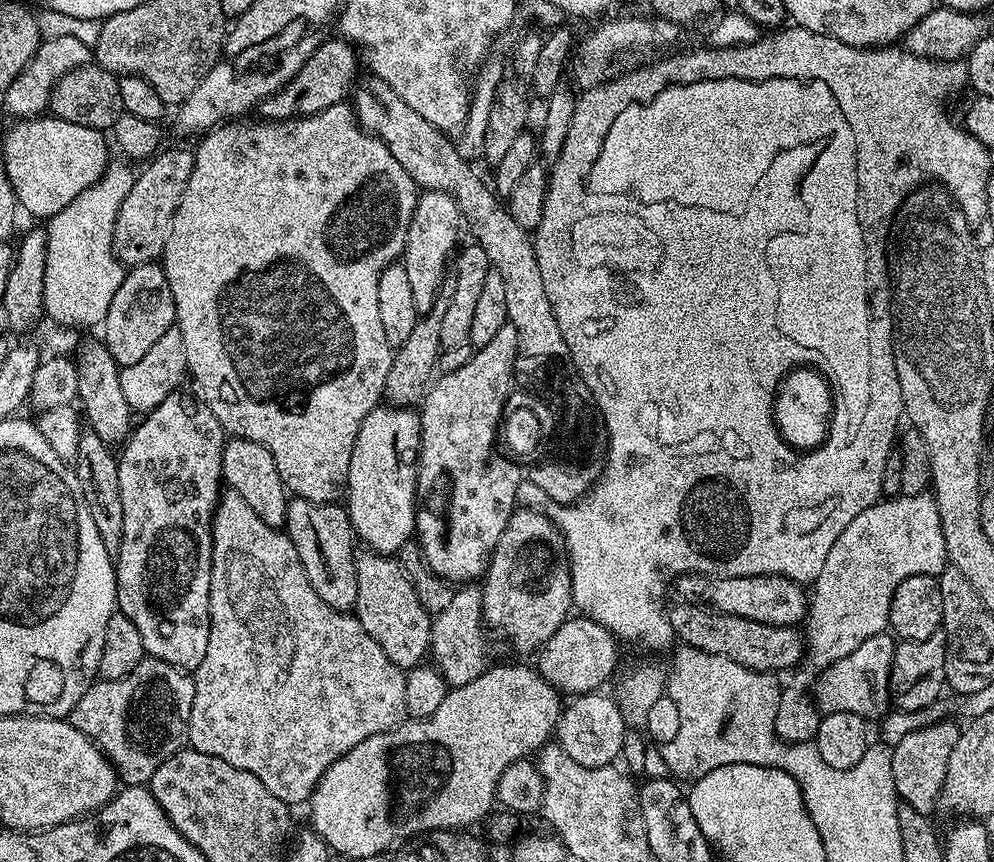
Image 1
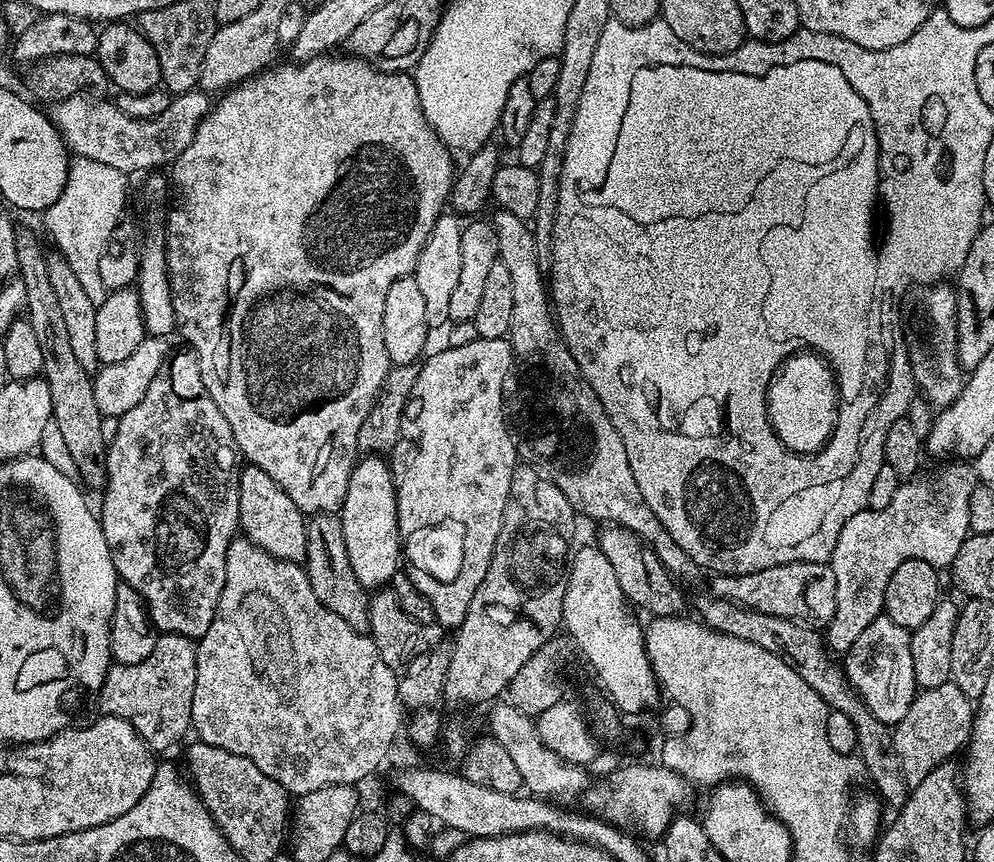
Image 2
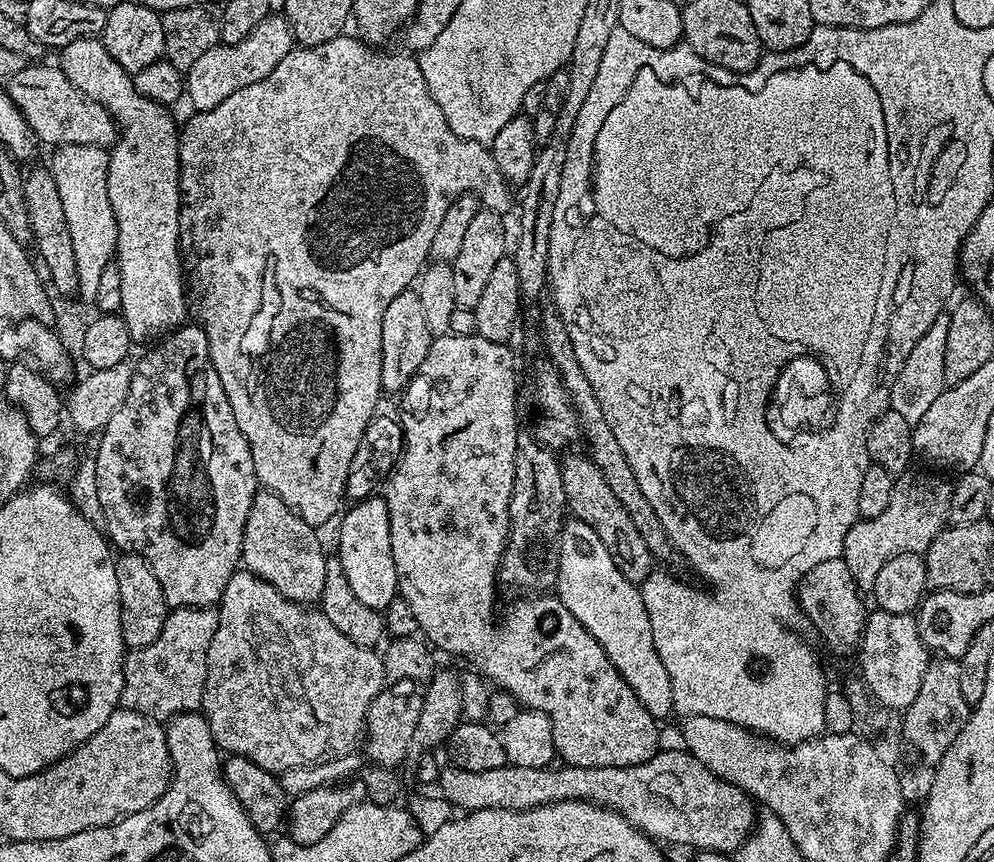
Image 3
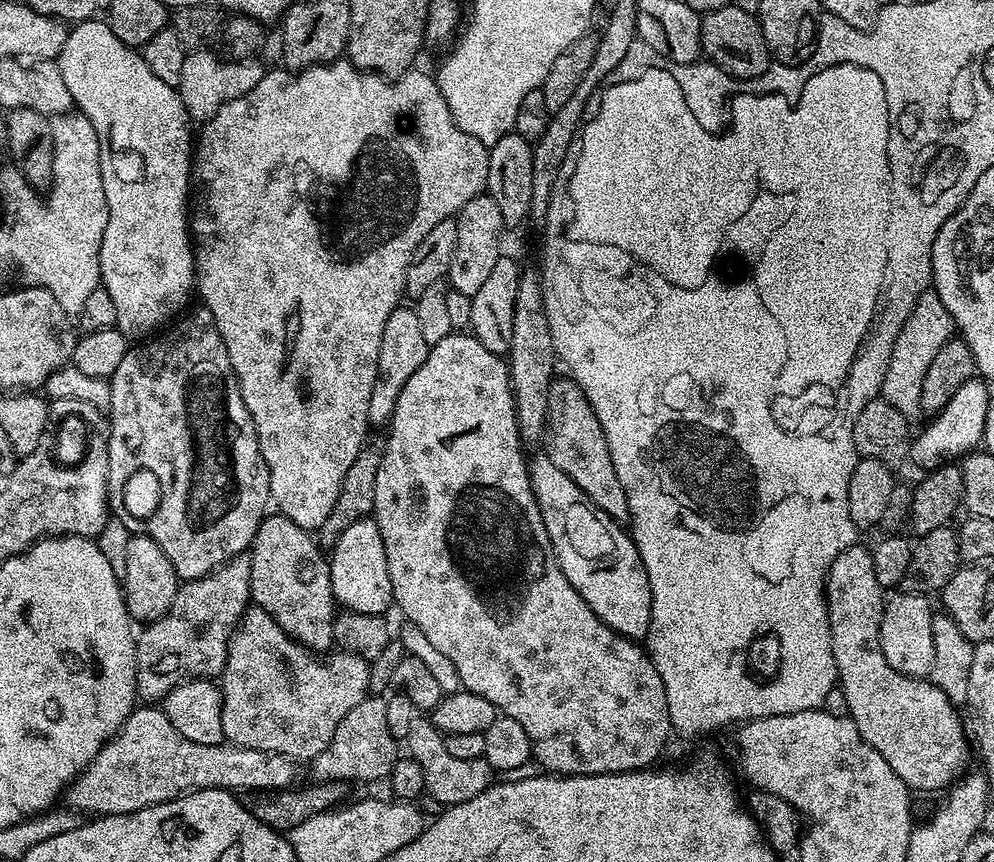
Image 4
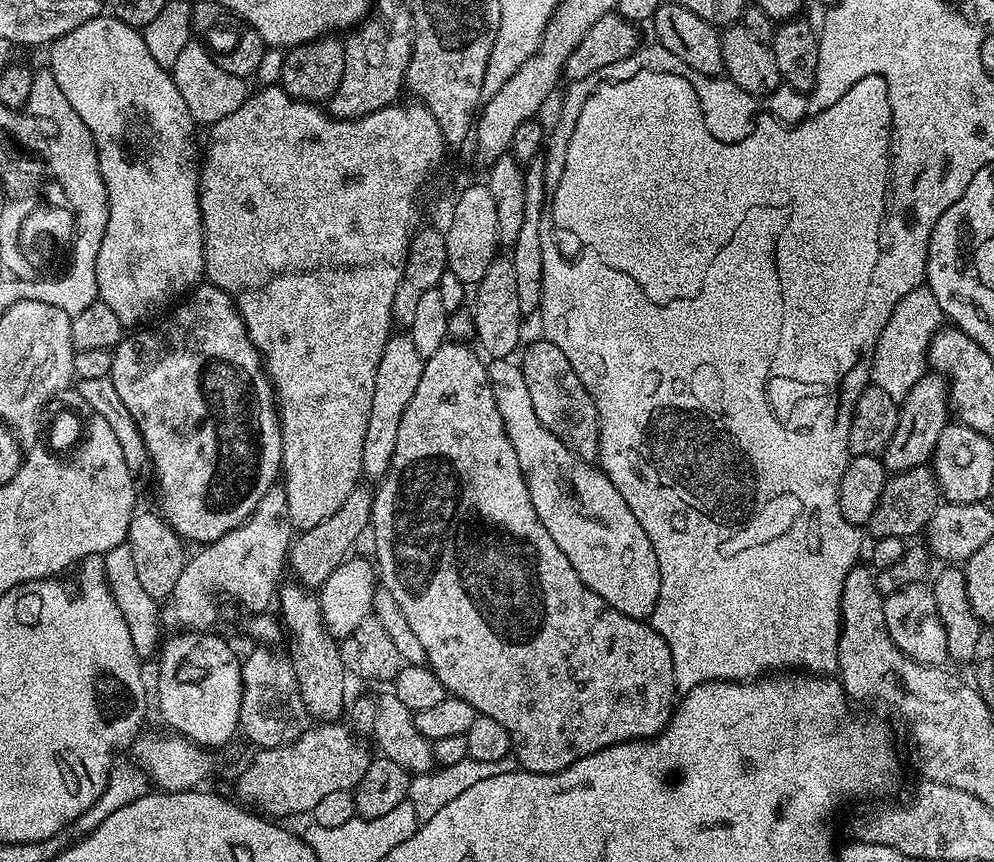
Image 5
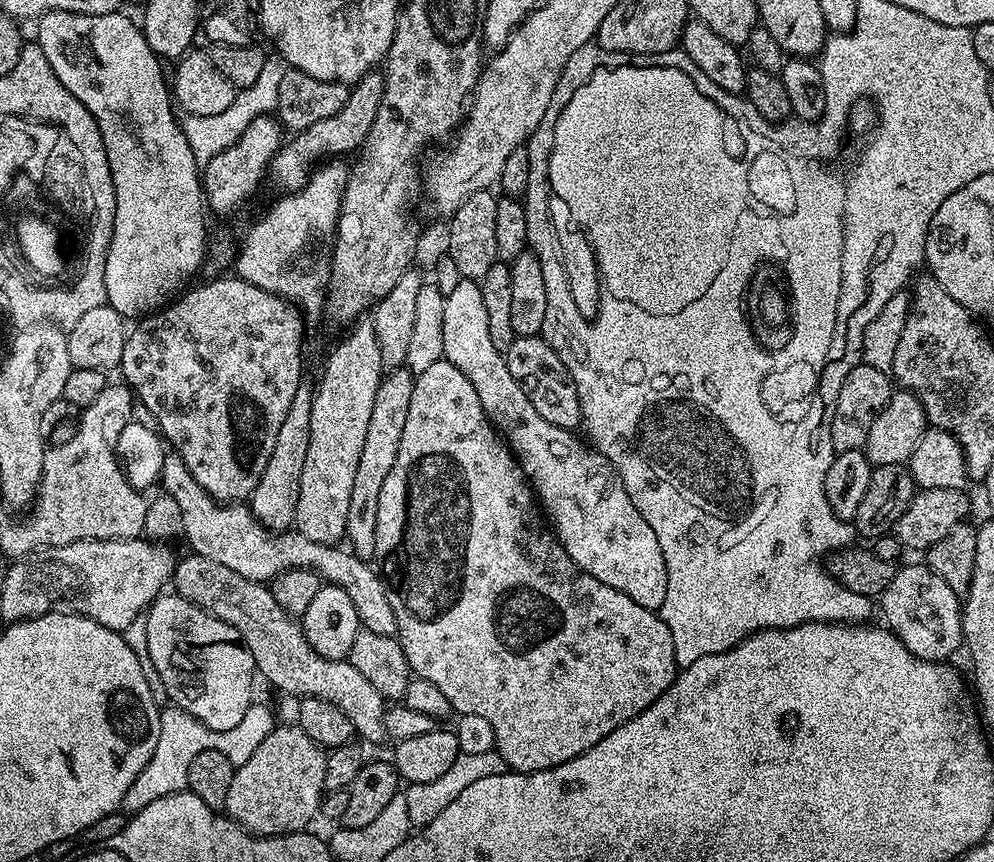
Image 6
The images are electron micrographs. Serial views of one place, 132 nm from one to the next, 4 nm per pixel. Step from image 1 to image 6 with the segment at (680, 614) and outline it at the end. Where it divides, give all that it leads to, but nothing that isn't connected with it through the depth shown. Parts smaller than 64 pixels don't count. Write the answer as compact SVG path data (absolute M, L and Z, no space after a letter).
M543 335L516 336L503 354L506 370L510 370L514 382L522 386L522 394L530 398L530 406L534 406L534 410L538 410L538 414L542 414L546 422L569 430L581 427L580 403L574 382L562 358L558 358L556 351L544 341Z

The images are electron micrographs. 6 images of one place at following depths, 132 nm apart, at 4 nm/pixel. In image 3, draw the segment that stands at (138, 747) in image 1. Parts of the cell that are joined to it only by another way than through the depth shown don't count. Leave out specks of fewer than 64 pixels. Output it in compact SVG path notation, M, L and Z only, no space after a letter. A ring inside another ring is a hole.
M215 607L171 609L162 626L162 634L158 634L152 644L133 648L125 655L121 705L161 722L167 722L183 712L197 711L203 705L204 691L200 684L196 684L196 692L192 692L196 672L188 672L188 664L208 664L214 630L218 630L218 611ZM160 664L164 664L164 672L168 672L168 684L164 684L164 676L160 676Z

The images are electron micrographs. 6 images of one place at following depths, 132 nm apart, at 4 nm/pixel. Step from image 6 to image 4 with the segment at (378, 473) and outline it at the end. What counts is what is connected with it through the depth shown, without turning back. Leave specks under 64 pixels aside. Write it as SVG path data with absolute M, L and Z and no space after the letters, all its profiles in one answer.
M415 307L395 308L390 318L386 318L386 330L382 330L382 346L378 350L378 370L374 378L374 390L370 390L369 425L387 425L391 421L398 406L398 394L402 394L402 386L406 386L406 382L410 382L410 374L414 374L414 370L418 370L422 362L426 362L429 347L422 335L422 326L418 323Z

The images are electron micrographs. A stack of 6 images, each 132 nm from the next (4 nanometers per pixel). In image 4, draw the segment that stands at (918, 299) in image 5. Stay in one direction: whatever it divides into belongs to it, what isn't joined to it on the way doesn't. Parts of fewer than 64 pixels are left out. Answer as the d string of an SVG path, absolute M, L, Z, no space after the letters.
M929 288L919 296L918 302L915 303L915 310L901 326L898 338L895 339L890 366L883 376L883 384L880 387L881 399L888 405L894 406L909 420L919 417L922 385L923 379L926 378L926 371L945 342L951 339L954 331L955 324L952 315L946 310L946 306L942 305L942 300L938 298L935 289Z

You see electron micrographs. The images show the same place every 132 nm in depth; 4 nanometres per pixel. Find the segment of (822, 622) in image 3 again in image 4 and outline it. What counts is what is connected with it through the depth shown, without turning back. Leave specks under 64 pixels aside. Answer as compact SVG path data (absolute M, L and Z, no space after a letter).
M857 542L842 550L824 579L836 679L846 696L847 715L851 716L858 734L886 758L890 770L913 793L947 789L969 767L970 736L965 721L957 705L931 679L896 672L886 662L880 645L886 592L878 578L874 578L872 553L862 544Z

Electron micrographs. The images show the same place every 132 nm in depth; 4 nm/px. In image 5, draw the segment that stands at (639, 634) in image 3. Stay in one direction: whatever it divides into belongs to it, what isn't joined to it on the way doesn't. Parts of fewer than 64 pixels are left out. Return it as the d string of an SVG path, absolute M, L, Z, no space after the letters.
M508 358L493 359L488 364L488 377L494 390L494 402L498 402L498 414L502 414L510 446L514 446L514 454L518 454L518 466L542 526L550 530L550 538L558 542L558 550L570 558L570 566L578 570L578 578L582 578L582 582L586 582L586 586L590 586L598 598L630 618L647 621L658 602L658 557L654 555L654 546L650 546L650 538L646 538L646 530L642 530L642 526L638 526L638 518L630 514L626 498L618 494L618 486L610 482L603 468L578 458L574 450L570 450L558 437L550 434L542 422L538 422L538 414L534 414L534 402L530 402L530 390L526 390L526 378L520 373L519 363Z

